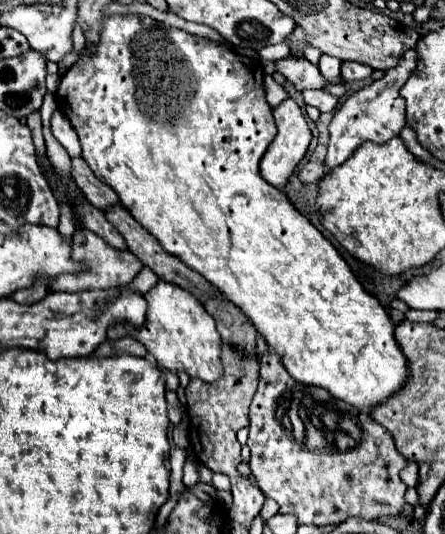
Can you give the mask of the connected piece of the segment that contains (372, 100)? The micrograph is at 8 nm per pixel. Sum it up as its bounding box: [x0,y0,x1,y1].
[324,49,420,173]

